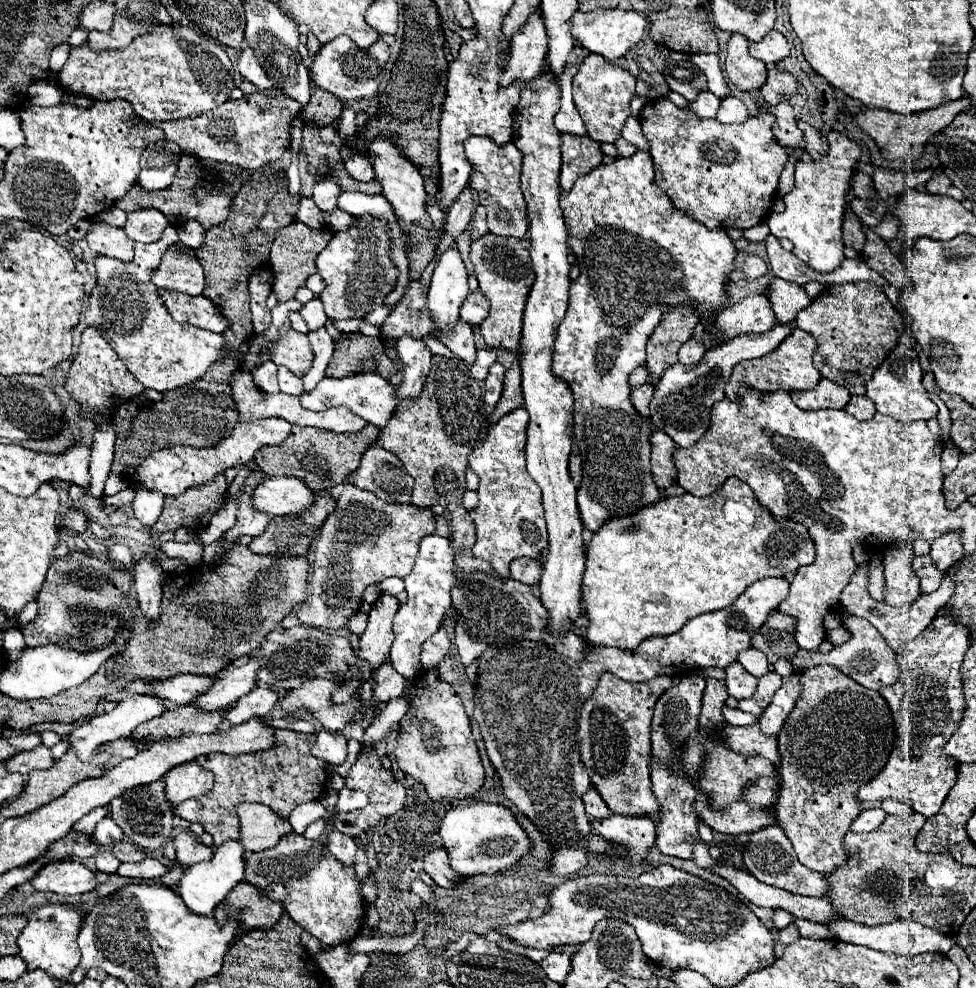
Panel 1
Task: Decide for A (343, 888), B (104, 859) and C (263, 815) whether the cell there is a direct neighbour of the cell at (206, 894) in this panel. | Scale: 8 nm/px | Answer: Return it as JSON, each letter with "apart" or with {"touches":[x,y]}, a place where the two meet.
{"A":{"touches":[245,866]},"B":"apart","C":{"touches":[243,845]}}

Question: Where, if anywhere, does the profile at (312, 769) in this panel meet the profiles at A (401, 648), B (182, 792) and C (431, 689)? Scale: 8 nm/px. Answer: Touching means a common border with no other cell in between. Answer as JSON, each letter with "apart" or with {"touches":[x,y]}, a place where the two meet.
{"A":"apart","B":{"touches":[210,788]},"C":"apart"}

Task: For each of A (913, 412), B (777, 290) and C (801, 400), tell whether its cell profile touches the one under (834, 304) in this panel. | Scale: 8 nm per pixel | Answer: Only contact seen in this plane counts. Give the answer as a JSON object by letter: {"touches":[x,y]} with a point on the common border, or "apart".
{"A":{"touches":[878,367]},"B":{"touches":[800,311]},"C":{"touches":[837,383]}}

